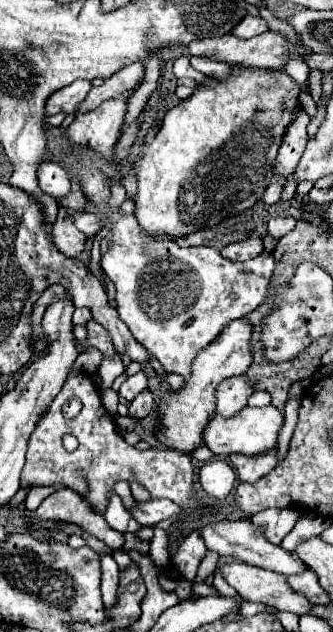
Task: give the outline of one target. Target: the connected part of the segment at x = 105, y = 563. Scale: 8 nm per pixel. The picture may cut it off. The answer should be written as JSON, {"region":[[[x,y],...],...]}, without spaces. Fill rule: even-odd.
{"region":[[[101,554],[101,570],[103,570],[101,592],[103,592],[105,610],[109,610],[109,608],[113,608],[113,604],[117,600],[115,594],[117,594],[117,586],[119,586],[119,566],[111,554]]]}

